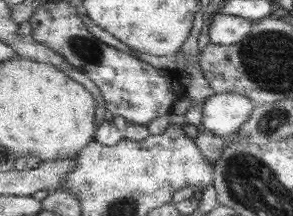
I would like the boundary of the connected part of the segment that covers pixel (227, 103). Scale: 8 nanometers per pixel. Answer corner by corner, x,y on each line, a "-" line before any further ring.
217,93
203,105
202,128
231,138
250,120
258,105
245,93

